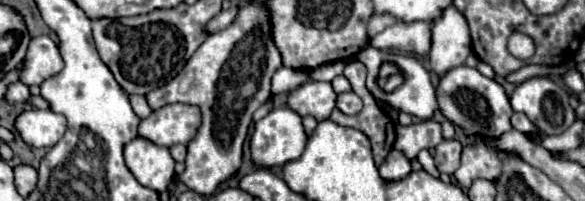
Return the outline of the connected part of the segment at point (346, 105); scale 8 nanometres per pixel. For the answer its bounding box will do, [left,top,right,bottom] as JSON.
[336,92,362,114]

